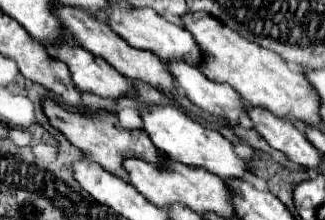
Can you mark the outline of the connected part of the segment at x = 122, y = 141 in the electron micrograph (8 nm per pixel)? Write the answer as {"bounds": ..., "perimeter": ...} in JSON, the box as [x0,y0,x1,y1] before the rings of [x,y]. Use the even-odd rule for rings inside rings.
{"bounds":[43,98,167,180],"perimeter":[[[49,98],[43,100],[43,110],[45,110],[51,126],[57,128],[59,132],[63,132],[65,138],[73,146],[77,146],[81,152],[89,154],[89,158],[93,162],[97,162],[99,166],[103,166],[107,172],[115,174],[121,180],[127,180],[127,170],[123,166],[123,162],[127,158],[139,158],[139,160],[153,162],[153,164],[165,164],[167,162],[167,154],[157,150],[157,146],[151,142],[151,138],[143,130],[125,130],[125,128],[121,128],[117,116],[113,116],[113,114],[109,114],[109,116],[73,114],[73,112],[63,110],[59,104],[55,104]]]}

